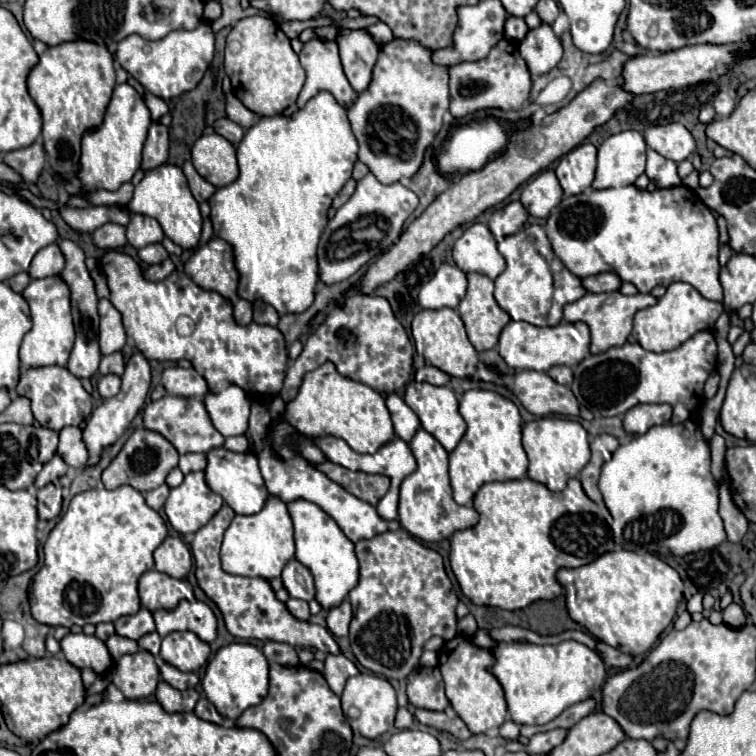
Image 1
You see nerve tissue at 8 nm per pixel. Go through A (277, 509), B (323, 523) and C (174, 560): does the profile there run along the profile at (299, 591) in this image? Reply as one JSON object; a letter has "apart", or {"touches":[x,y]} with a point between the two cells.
{"A":{"touches":[284,566]},"B":{"touches":[309,572]},"C":"apart"}

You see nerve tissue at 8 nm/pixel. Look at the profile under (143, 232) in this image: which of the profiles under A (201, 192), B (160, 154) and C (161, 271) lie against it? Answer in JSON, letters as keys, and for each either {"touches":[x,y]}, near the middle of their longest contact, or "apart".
{"A":"apart","B":"apart","C":"apart"}

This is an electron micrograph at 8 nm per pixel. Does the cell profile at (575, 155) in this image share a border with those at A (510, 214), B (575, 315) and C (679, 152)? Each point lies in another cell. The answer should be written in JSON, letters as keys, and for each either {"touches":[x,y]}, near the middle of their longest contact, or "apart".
{"A":"apart","B":"apart","C":"apart"}

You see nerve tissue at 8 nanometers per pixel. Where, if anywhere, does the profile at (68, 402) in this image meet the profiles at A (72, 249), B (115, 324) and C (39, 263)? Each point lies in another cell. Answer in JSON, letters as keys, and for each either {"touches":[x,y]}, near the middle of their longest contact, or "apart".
{"A":{"touches":[71,372]},"B":"apart","C":"apart"}

